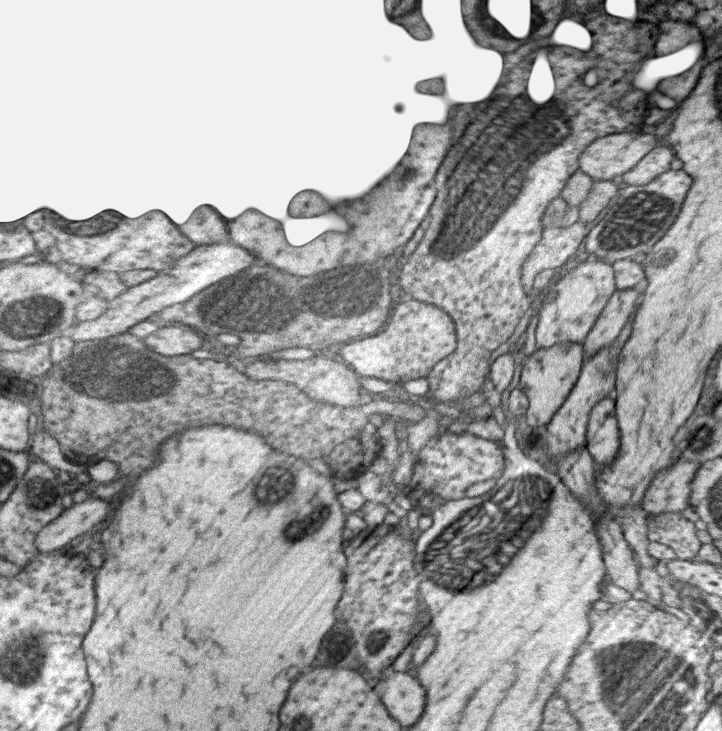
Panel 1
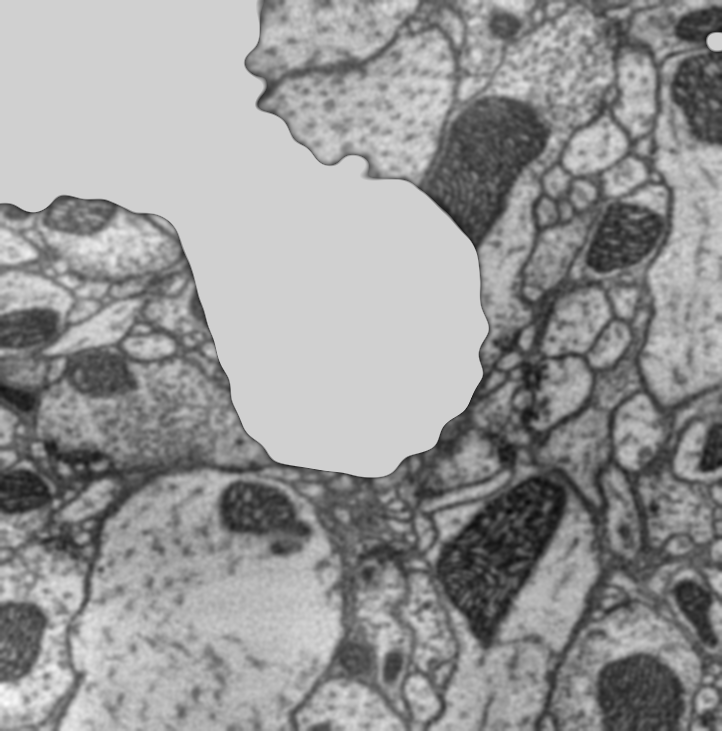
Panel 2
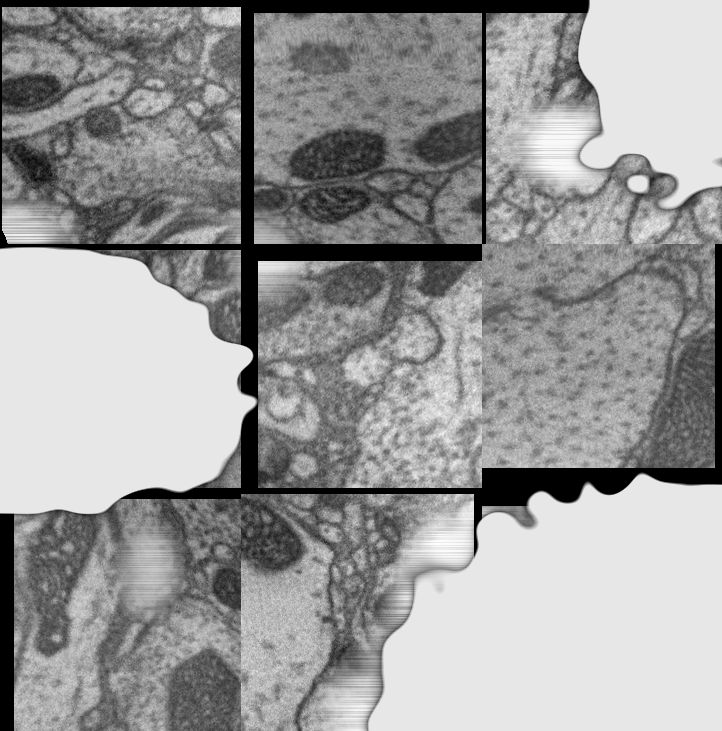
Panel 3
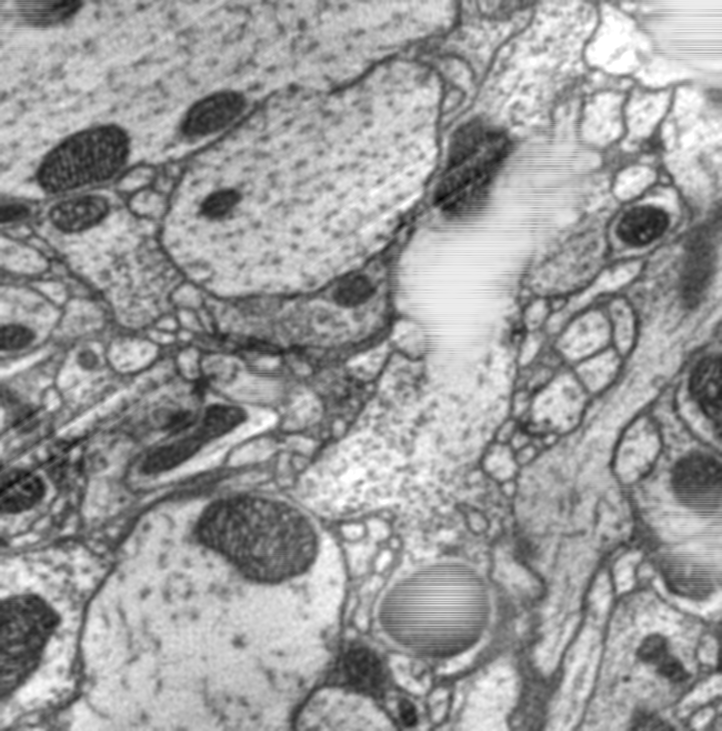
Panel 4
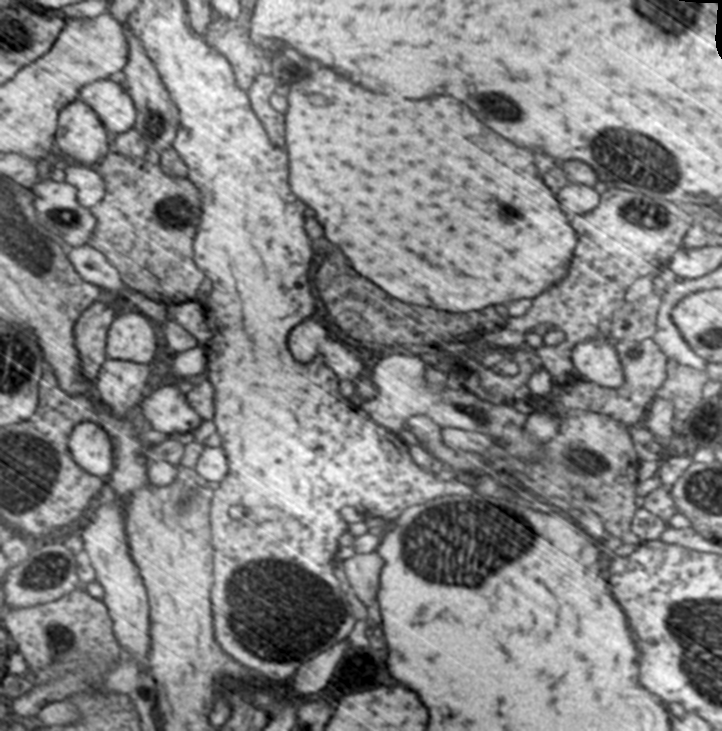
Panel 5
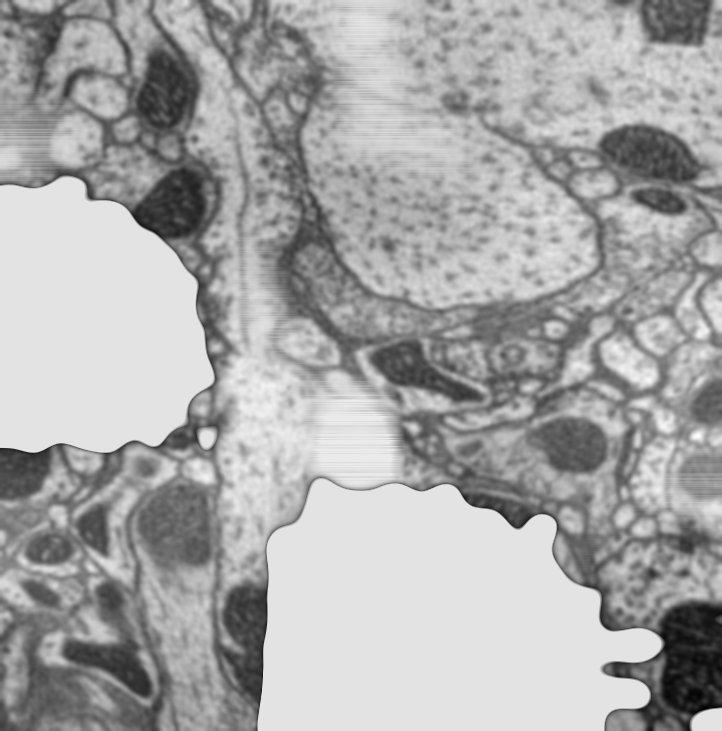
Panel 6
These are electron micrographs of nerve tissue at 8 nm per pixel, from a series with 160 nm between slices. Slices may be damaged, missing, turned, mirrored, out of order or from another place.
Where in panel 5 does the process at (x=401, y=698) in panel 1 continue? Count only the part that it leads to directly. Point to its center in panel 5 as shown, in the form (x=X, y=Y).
(x=315, y=674)

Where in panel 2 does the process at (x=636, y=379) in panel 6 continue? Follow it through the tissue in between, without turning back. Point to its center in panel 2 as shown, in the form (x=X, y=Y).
(x=156, y=346)

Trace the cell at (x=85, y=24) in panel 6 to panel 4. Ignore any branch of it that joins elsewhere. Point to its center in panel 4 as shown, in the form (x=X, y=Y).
(x=712, y=119)

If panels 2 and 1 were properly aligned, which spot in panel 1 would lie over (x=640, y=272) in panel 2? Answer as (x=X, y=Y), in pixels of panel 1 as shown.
(x=648, y=252)

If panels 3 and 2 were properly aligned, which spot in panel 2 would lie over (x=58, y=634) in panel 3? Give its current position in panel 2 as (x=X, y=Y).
(x=500, y=635)

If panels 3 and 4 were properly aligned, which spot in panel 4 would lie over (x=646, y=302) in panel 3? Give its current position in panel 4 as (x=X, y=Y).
(x=412, y=75)

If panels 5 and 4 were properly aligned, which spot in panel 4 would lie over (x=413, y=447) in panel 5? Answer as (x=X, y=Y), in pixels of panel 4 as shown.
(x=308, y=447)

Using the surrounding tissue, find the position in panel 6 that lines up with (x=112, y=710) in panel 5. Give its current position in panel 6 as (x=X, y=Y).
(x=113, y=689)

